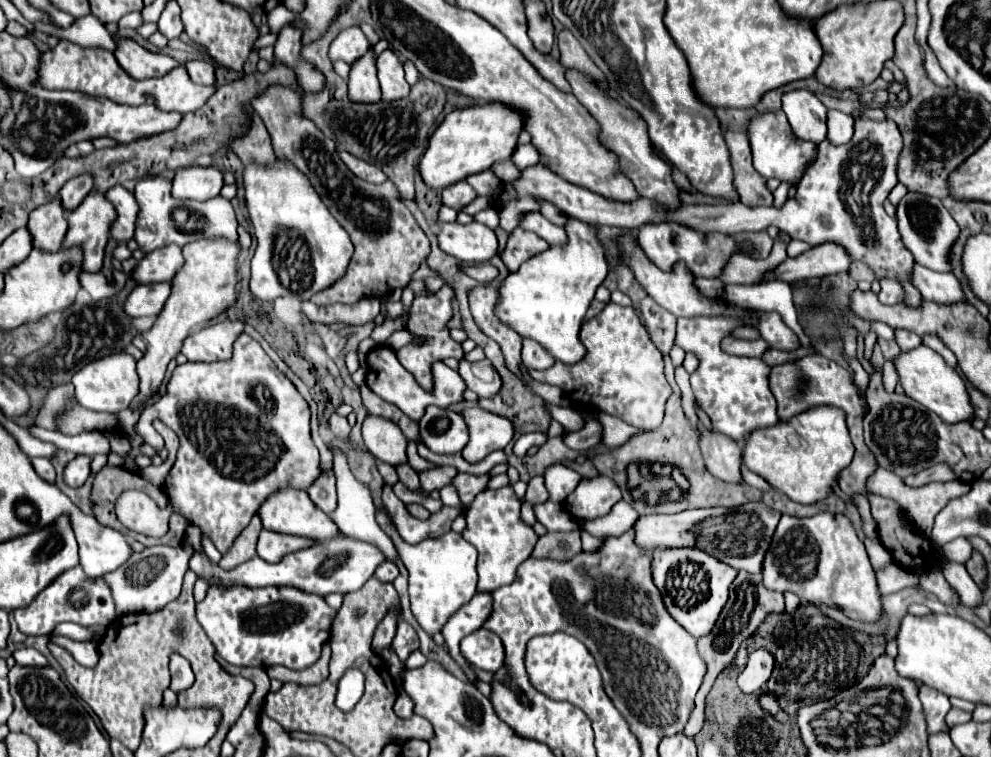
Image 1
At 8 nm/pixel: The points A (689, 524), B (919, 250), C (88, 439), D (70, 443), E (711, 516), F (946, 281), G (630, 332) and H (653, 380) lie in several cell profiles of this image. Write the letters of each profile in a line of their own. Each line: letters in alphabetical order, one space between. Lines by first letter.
A E
B
C D
F
G H

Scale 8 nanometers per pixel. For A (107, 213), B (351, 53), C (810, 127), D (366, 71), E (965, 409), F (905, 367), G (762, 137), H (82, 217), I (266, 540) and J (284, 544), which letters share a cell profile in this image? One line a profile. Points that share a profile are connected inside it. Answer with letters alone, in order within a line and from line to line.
A H
B
C
D
E F
G
I J

